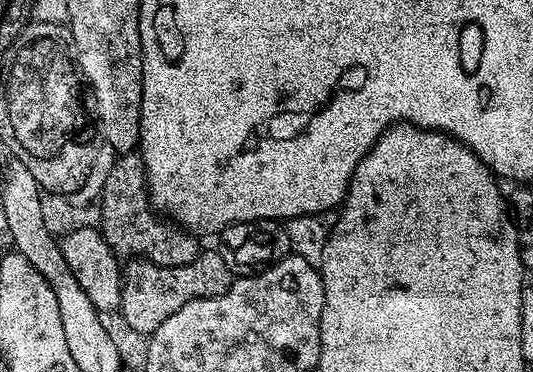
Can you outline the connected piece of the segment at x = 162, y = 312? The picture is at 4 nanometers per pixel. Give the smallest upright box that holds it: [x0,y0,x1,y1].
[119,251,233,338]

